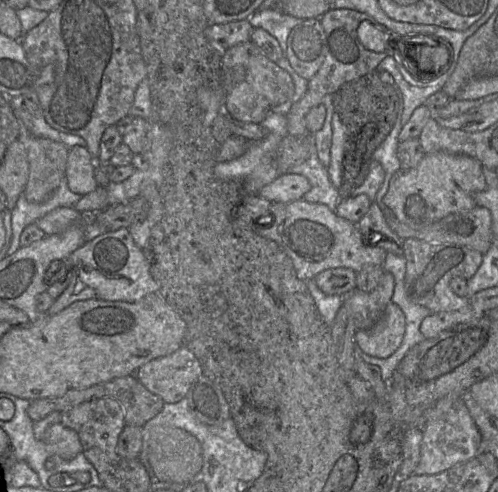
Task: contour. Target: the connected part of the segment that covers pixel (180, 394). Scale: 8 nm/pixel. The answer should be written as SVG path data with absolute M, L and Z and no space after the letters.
M183 345L174 353L149 361L134 373L135 378L164 403L186 397L190 387L202 376L196 357Z

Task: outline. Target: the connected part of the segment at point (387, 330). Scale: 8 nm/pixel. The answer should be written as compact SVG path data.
M390 302L383 317L373 328L357 331L355 344L368 356L387 358L399 348L404 334L404 314L397 305Z

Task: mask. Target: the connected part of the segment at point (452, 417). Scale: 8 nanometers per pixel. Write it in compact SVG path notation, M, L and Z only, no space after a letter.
M462 399L423 428L420 462L416 475L434 475L475 458L482 450L482 434Z

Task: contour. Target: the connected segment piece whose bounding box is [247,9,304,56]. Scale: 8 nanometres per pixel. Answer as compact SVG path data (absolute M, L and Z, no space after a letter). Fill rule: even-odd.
M278 9L259 10L247 20L252 27L262 28L269 32L278 41L285 56L286 41L290 32L304 21Z

